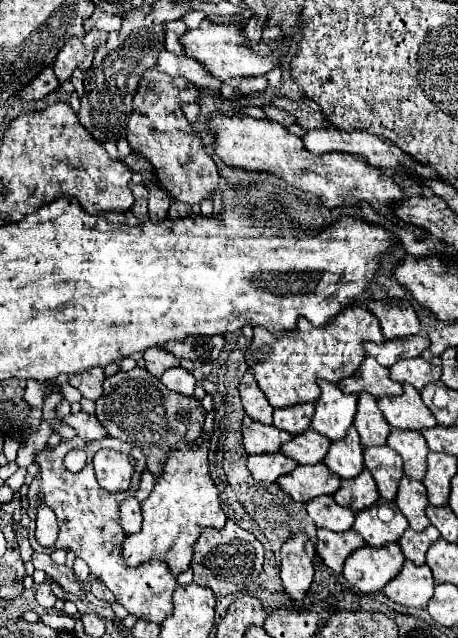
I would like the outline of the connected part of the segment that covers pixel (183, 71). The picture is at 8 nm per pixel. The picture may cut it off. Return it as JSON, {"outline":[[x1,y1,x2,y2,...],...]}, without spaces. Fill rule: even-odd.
{"outline":[[160,51,158,59,156,59,156,69,162,73,168,73,170,77,182,77,190,83,202,85,202,87,210,87,214,91,220,91,222,81,214,79,204,67,202,63,198,63,192,57,186,55,174,55,168,51]]}

